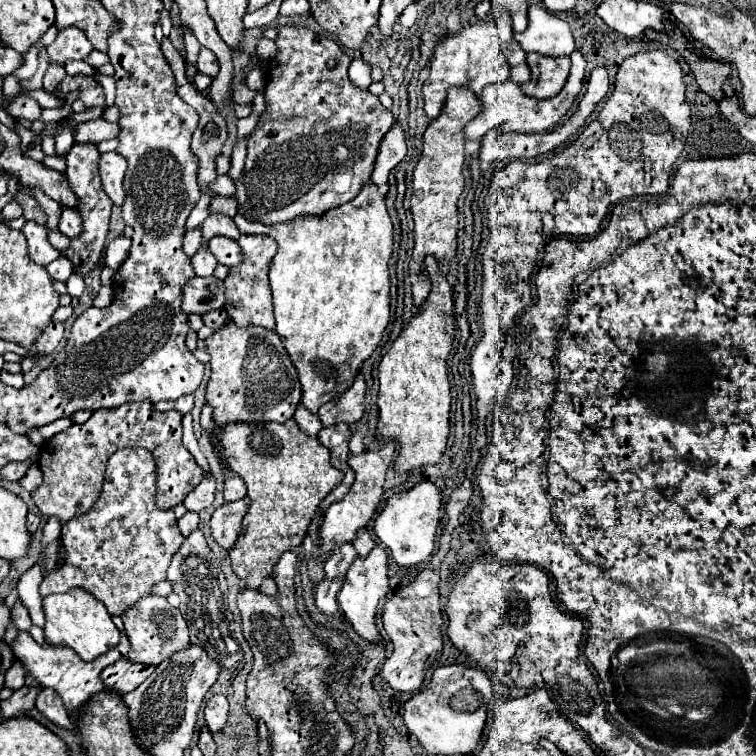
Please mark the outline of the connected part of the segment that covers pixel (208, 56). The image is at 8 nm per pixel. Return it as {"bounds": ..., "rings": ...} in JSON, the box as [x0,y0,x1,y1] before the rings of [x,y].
{"bounds":[197,47,219,77],"rings":[[[201,47],[201,51],[199,51],[199,67],[197,69],[201,73],[209,75],[209,77],[217,77],[217,73],[219,73],[217,57],[209,49],[205,49],[205,47]]]}

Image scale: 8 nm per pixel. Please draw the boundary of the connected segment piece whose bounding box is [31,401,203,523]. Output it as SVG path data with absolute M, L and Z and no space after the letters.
M133 401L117 409L93 411L83 425L57 433L39 447L37 465L43 471L43 483L31 495L39 513L57 517L61 523L89 513L101 495L107 459L123 447L145 447L153 453L157 463L157 507L163 511L173 509L203 479L203 469L181 443L181 419L183 413L175 409L155 411L153 401Z

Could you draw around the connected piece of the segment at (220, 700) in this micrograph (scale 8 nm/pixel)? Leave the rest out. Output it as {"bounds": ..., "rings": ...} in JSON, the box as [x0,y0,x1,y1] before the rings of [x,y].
{"bounds":[205,695,229,733],"rings":[[[213,695],[207,705],[205,705],[205,721],[211,733],[217,733],[223,729],[225,721],[227,721],[227,709],[229,703],[225,699],[225,695]]]}

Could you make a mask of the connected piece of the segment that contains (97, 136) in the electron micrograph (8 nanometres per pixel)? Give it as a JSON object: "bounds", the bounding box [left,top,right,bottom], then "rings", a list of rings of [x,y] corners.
{"bounds":[71,119,119,143],"rings":[[[105,119],[85,121],[85,123],[71,123],[71,129],[75,133],[75,141],[89,141],[89,143],[101,143],[105,139],[113,139],[119,135],[119,125],[109,123]]]}

